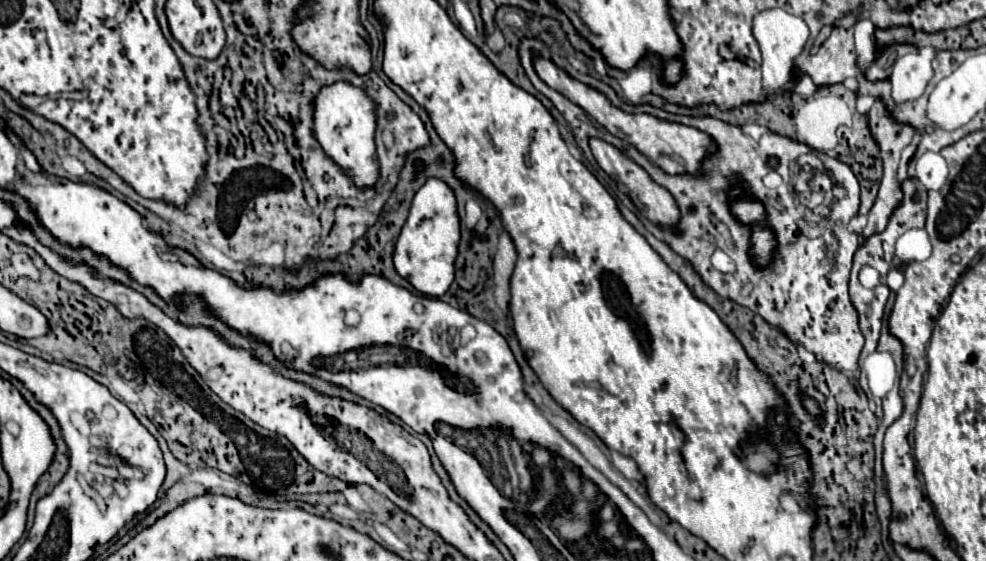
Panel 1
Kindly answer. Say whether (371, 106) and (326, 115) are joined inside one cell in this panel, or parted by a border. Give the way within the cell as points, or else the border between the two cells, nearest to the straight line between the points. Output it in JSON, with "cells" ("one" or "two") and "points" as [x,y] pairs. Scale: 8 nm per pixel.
{"cells":"one","points":[[347,98]]}

